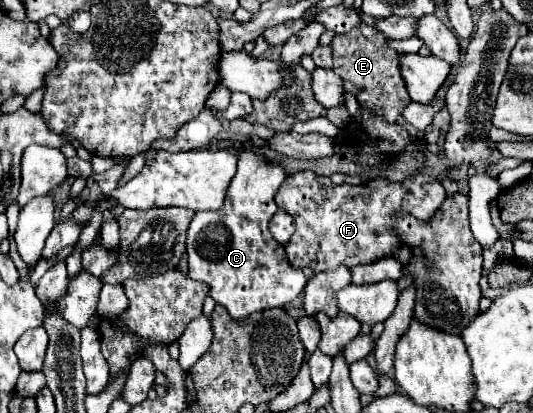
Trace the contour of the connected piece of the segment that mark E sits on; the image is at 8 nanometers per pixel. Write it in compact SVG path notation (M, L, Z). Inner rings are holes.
M364 22L346 34L338 34L332 40L332 52L334 52L332 70L342 78L344 90L354 94L362 106L374 110L376 114L384 114L388 122L396 122L396 118L412 100L398 72L400 54L394 52L386 42L388 40L382 38L382 34L378 34L372 26Z

